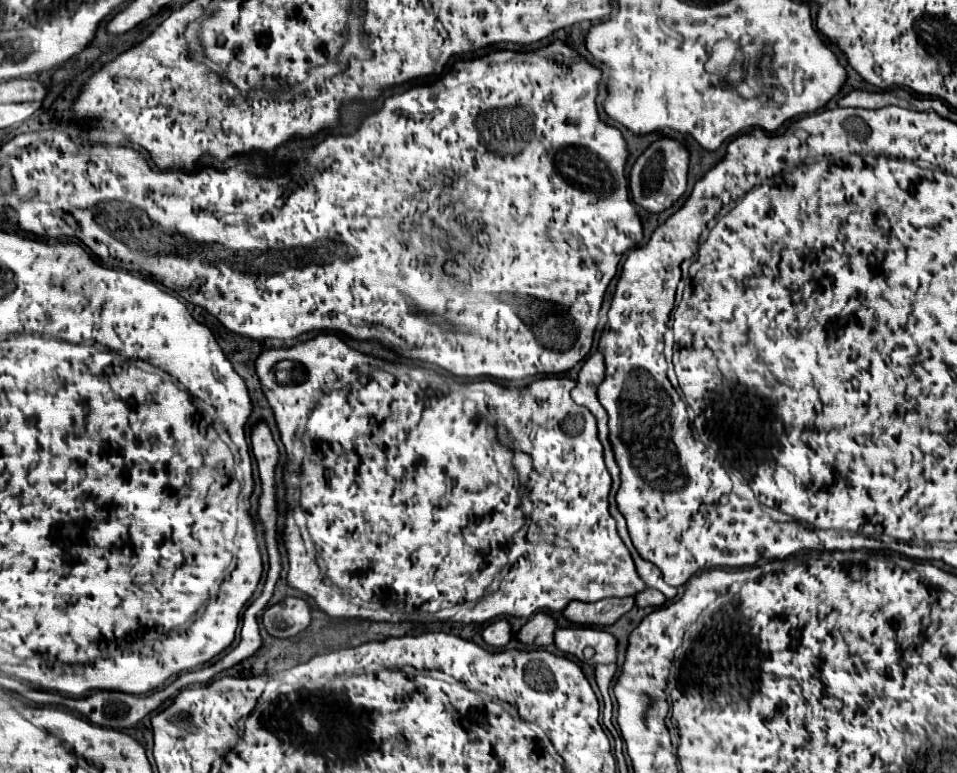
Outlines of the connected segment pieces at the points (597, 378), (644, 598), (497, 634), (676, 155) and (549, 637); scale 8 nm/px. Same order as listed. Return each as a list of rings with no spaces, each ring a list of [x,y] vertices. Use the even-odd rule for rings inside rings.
[[[593,353],[585,365],[579,371],[579,379],[577,379],[577,387],[571,391],[571,397],[575,403],[587,407],[595,419],[597,419],[597,427],[599,427],[599,439],[603,441],[605,451],[613,451],[611,441],[609,441],[609,429],[607,429],[607,411],[601,407],[599,399],[597,399],[597,387],[601,385],[601,381],[605,379],[605,361],[601,353]]]
[[[645,589],[639,595],[635,595],[635,601],[637,601],[639,607],[649,607],[649,605],[661,607],[661,605],[667,603],[667,597],[661,595],[661,591],[657,591],[657,589]]]
[[[499,619],[495,623],[491,623],[485,631],[483,631],[483,639],[487,645],[491,647],[503,647],[509,643],[511,639],[511,625],[505,619]]]
[[[659,137],[655,139],[635,161],[631,175],[629,175],[629,189],[631,197],[637,205],[659,213],[667,207],[671,207],[673,201],[677,201],[685,189],[687,189],[687,171],[689,171],[689,151],[687,147],[673,139],[673,137]]]
[[[539,611],[521,627],[521,631],[517,633],[517,639],[533,647],[547,647],[553,643],[555,629],[557,629],[555,617]]]

